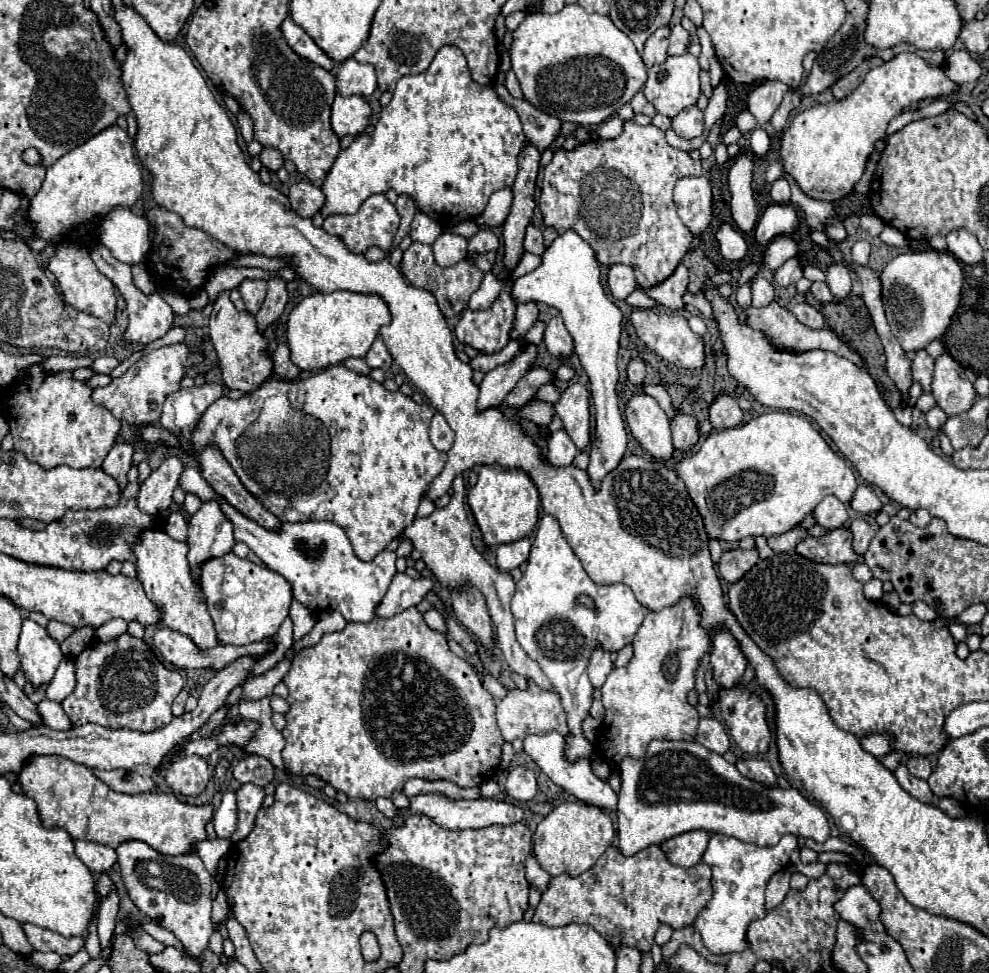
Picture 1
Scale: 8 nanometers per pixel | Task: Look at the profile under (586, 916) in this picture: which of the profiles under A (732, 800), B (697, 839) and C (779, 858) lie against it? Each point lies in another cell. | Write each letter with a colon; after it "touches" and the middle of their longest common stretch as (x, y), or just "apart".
A: touches (636, 852)
B: touches (676, 864)
C: touches (711, 888)

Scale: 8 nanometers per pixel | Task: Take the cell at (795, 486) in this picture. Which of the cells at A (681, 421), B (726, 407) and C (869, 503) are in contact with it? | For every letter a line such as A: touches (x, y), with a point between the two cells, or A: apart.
A: touches (695, 447)
B: touches (727, 428)
C: touches (853, 494)

